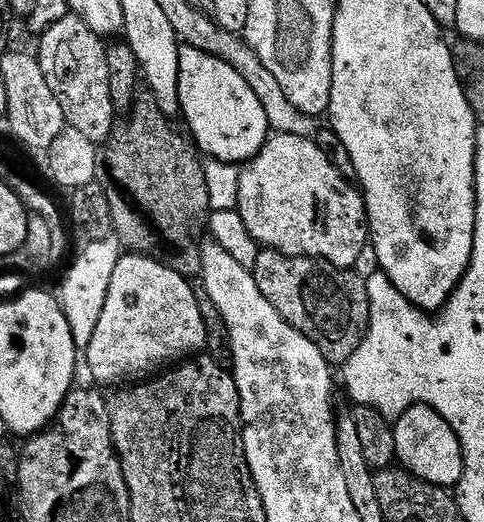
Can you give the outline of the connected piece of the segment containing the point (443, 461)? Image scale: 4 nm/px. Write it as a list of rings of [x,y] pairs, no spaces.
[[[410,406],[393,423],[397,461],[420,480],[443,488],[457,487],[462,478],[462,445],[456,432],[431,406]]]

